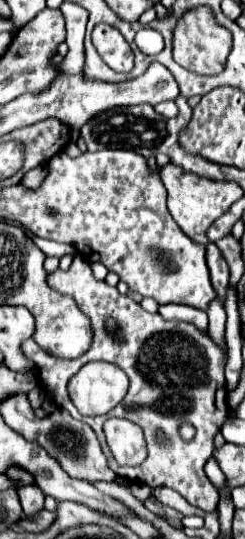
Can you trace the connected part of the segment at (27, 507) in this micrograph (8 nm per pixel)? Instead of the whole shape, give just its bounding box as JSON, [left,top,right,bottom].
[17,485,45,517]

